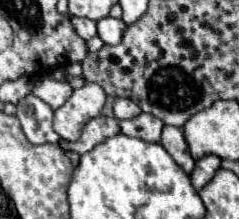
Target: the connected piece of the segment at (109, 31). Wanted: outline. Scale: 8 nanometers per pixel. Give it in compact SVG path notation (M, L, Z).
M104 17L96 21L98 25L98 37L108 43L108 45L116 45L122 39L122 31L126 29L126 23L122 19L114 19L114 17Z

